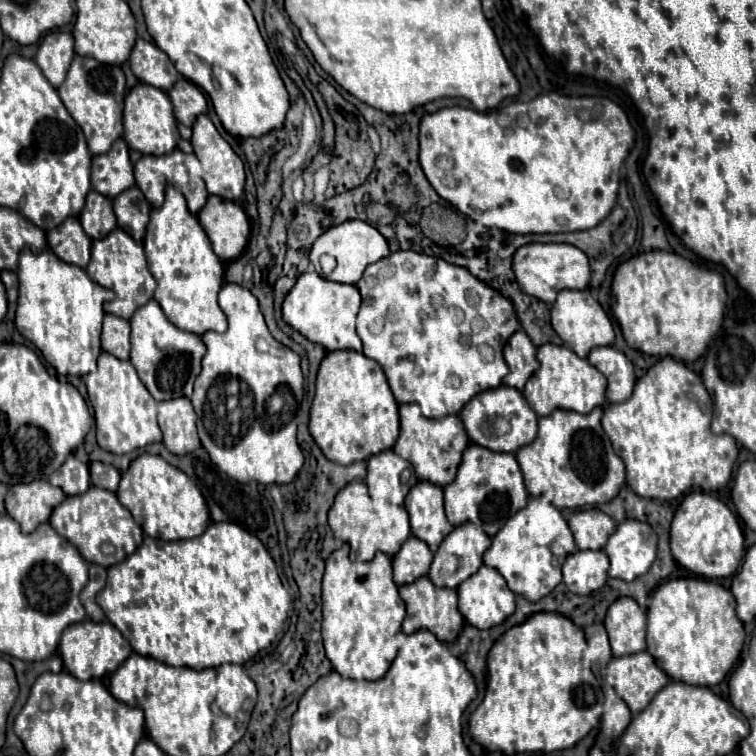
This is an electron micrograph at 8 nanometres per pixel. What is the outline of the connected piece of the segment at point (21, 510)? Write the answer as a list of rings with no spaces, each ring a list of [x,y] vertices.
[[[44,479],[34,483],[18,483],[8,489],[6,511],[20,523],[24,533],[32,533],[40,523],[46,523],[52,515],[52,509],[62,503],[64,493],[60,487],[52,487]]]

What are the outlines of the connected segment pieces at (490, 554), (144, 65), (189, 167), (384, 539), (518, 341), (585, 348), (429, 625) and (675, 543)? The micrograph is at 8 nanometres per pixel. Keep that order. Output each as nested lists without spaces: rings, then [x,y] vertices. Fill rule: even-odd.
[[[542,495],[538,499],[530,497],[528,499],[528,505],[518,511],[518,515],[510,517],[506,521],[506,525],[502,527],[502,531],[498,531],[496,537],[492,537],[492,547],[490,551],[486,551],[484,555],[484,565],[486,567],[494,567],[508,583],[510,591],[522,595],[524,599],[528,599],[530,603],[534,601],[540,601],[542,597],[546,597],[548,593],[554,591],[554,587],[558,583],[562,583],[562,563],[568,555],[572,555],[574,551],[578,551],[576,543],[574,543],[574,537],[572,537],[572,531],[568,529],[568,523],[566,519],[562,517],[562,513]]]
[[[144,39],[136,41],[136,47],[130,55],[130,69],[138,81],[152,85],[164,93],[168,93],[178,79],[178,71],[170,63],[168,55]]]
[[[175,149],[173,152],[154,157],[154,155],[144,155],[136,167],[134,167],[134,177],[136,177],[136,187],[146,195],[148,203],[152,207],[160,207],[164,203],[164,191],[168,185],[174,185],[174,187],[186,197],[188,201],[188,209],[192,215],[196,215],[204,203],[206,203],[206,197],[192,197],[192,189],[188,185],[188,179],[202,179],[204,175],[204,169],[199,159],[194,153],[186,154],[179,149]]]
[[[366,478],[346,485],[336,495],[336,501],[328,513],[328,523],[334,537],[350,545],[350,557],[354,561],[372,561],[378,551],[394,557],[410,537],[410,523],[404,503],[396,505],[386,499],[370,499],[366,491]]]
[[[518,331],[518,335],[510,337],[510,343],[506,345],[506,363],[510,373],[506,375],[504,385],[522,391],[530,375],[538,369],[536,349],[524,331]]]
[[[566,289],[558,293],[552,305],[552,327],[560,335],[560,339],[566,343],[566,347],[570,347],[582,359],[586,359],[594,347],[614,343],[612,323],[588,289],[582,289],[582,291]]]
[[[422,577],[406,587],[400,587],[400,597],[406,603],[406,619],[402,623],[402,631],[406,635],[426,629],[426,631],[434,633],[442,643],[452,643],[458,637],[458,633],[462,631],[464,619],[458,611],[458,597],[456,597],[454,589],[434,587],[434,583],[430,583],[428,577]]]
[[[692,491],[682,499],[670,525],[670,549],[684,569],[704,579],[734,575],[746,551],[744,533],[736,515],[720,499],[702,491]]]

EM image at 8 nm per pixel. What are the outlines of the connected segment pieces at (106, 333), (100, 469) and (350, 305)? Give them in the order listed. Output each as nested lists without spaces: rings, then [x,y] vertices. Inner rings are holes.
[[[116,315],[104,317],[102,327],[102,351],[118,357],[128,359],[130,355],[130,323]]]
[[[90,463],[90,481],[94,487],[102,487],[108,491],[116,491],[120,483],[120,471],[114,469],[112,465],[104,463]]]
[[[308,271],[298,277],[294,289],[288,293],[282,305],[284,321],[304,335],[308,341],[322,345],[326,351],[362,351],[362,341],[356,333],[356,315],[360,309],[360,295],[354,285],[334,283],[318,275],[316,271]]]

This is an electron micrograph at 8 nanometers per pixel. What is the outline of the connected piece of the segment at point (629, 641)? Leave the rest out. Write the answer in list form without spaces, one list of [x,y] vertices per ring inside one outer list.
[[[618,599],[604,619],[614,657],[646,649],[646,613],[634,599]]]

